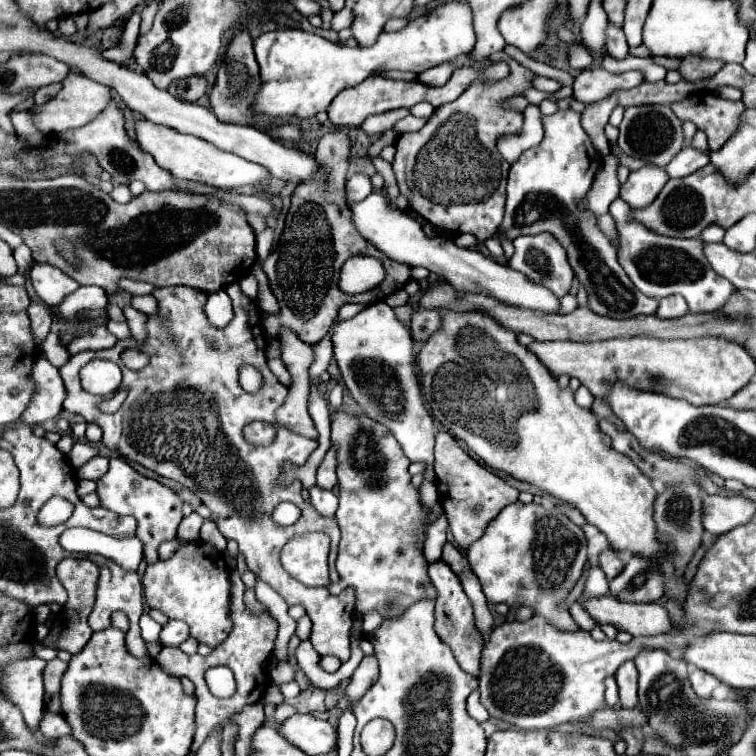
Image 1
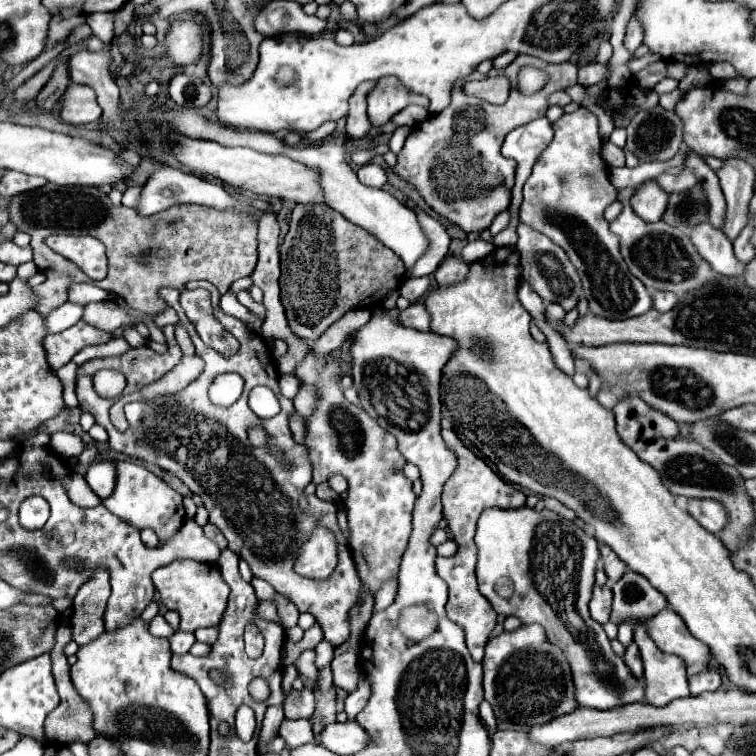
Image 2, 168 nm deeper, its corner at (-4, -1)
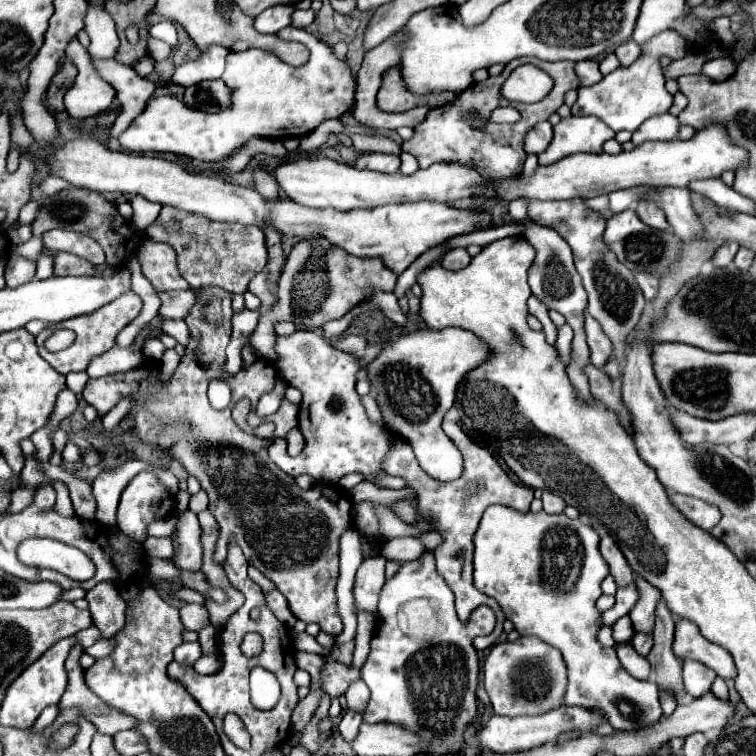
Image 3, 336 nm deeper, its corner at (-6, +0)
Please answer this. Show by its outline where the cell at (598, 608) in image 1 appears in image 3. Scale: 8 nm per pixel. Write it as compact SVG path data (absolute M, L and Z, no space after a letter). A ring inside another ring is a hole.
M686 619L678 621L676 637L674 637L674 653L680 659L694 659L704 663L724 679L736 677L732 655L724 647L704 639L692 621L686 621Z

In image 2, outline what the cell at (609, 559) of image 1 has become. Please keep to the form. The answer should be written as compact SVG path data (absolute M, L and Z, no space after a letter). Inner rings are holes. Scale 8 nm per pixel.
M600 546L600 552L602 552L602 560L604 560L604 570L606 570L606 576L608 576L608 584L616 584L622 574L628 570L628 566L606 546Z

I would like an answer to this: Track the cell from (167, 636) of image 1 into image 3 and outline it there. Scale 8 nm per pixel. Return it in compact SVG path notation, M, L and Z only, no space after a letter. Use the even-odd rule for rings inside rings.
M182 643L174 651L174 661L184 663L184 665L194 665L200 659L200 655L202 655L200 643Z

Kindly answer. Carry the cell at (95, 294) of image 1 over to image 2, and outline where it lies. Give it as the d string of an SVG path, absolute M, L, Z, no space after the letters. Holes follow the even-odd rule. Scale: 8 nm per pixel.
M64 302L56 310L52 310L44 322L46 322L50 332L62 332L62 330L74 326L82 318L82 312L84 312L84 306L72 304L72 302Z

